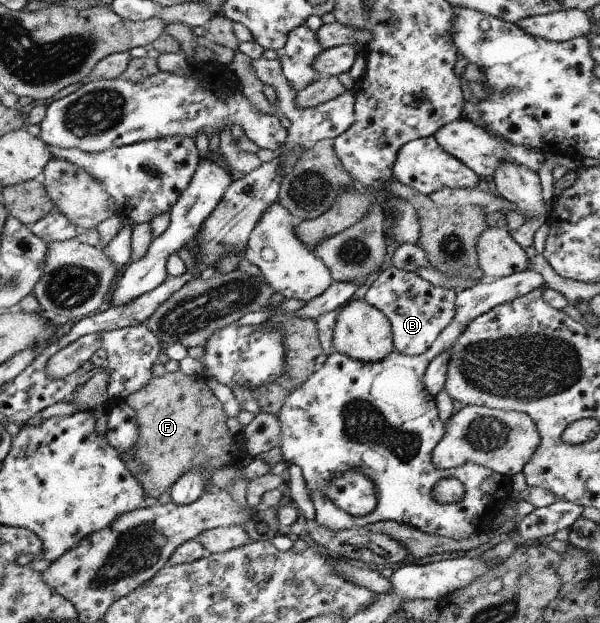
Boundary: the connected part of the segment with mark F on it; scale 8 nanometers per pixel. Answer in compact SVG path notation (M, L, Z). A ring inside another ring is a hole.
M179 370L173 373L166 372L159 378L151 378L143 387L130 393L124 402L136 413L139 437L136 448L132 449L129 455L121 455L120 458L146 496L157 499L180 475L192 467L201 467L204 470L205 492L211 492L214 489L209 485L209 476L213 471L229 464L236 465L237 460L245 463L249 458L243 448L241 437L230 434L227 429L225 424L227 417L222 405L201 378L185 376Z

